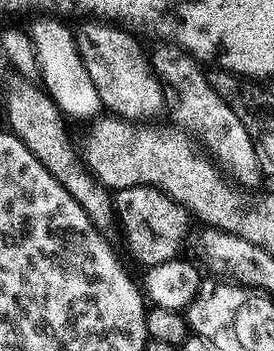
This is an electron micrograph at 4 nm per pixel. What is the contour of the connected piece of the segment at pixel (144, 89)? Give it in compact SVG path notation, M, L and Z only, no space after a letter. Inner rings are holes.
M88 21L91 21L88 25L74 30L75 45L85 63L85 71L89 71L89 79L93 79L93 87L97 87L100 106L120 118L154 118L154 113L163 105L164 86L155 76L145 49L143 53L139 46L135 38L138 36L115 23Z

